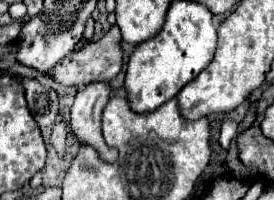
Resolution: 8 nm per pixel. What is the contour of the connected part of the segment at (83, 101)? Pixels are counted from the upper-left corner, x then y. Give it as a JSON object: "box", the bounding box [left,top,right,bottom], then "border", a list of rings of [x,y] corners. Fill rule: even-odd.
{"box":[70,82,118,162],"border":[[[90,82],[78,90],[72,110],[70,110],[70,130],[78,136],[80,142],[94,146],[106,162],[114,162],[118,154],[104,144],[100,132],[100,116],[108,104],[112,88],[108,82]]]}

